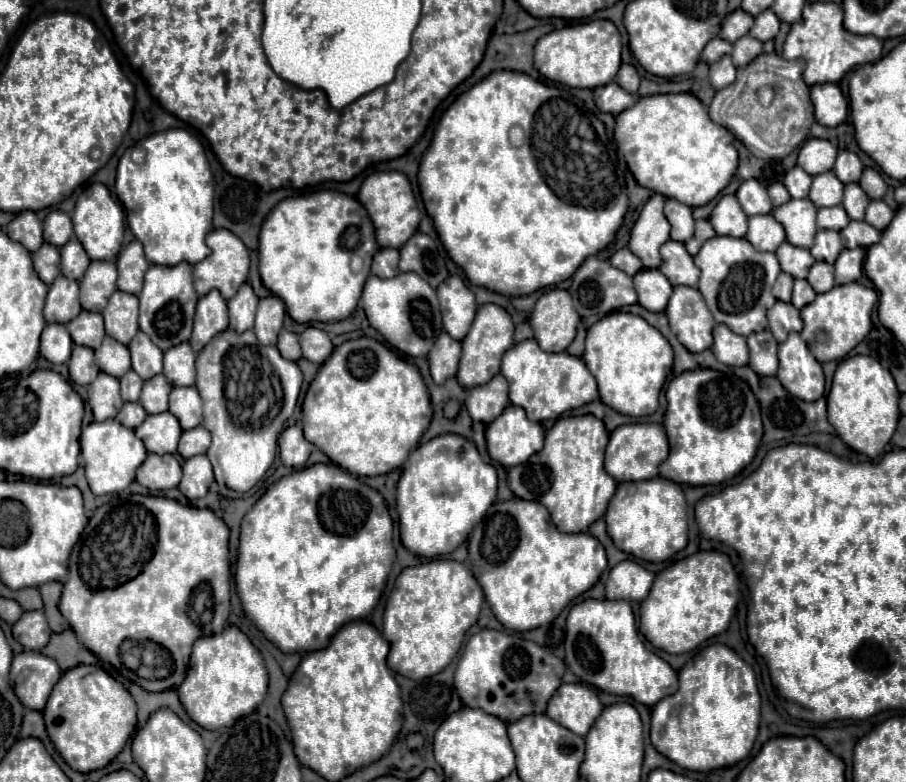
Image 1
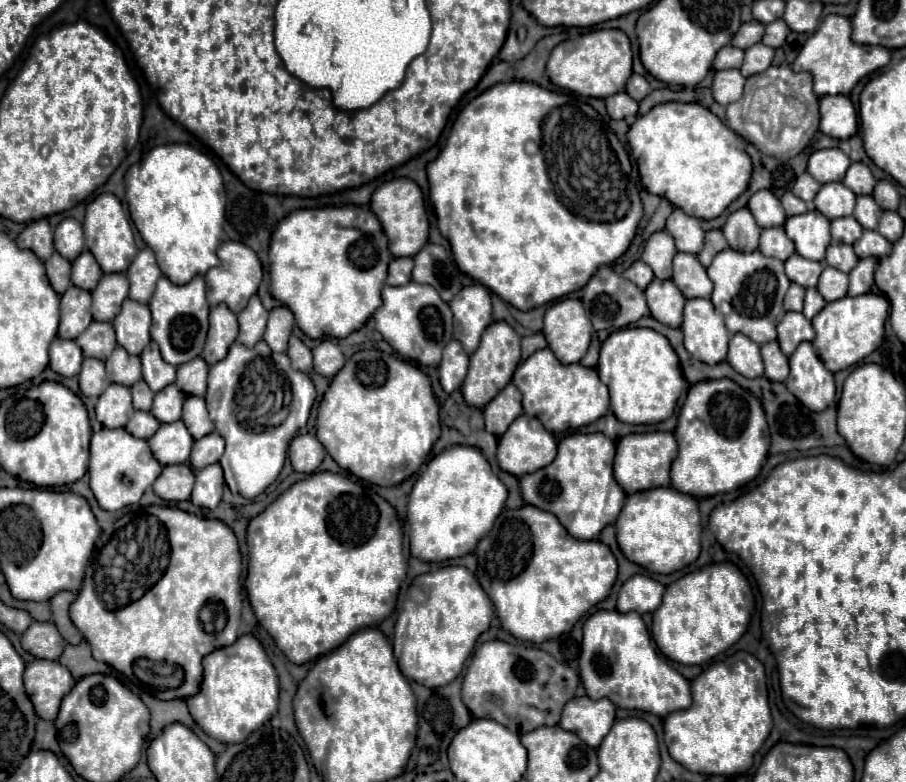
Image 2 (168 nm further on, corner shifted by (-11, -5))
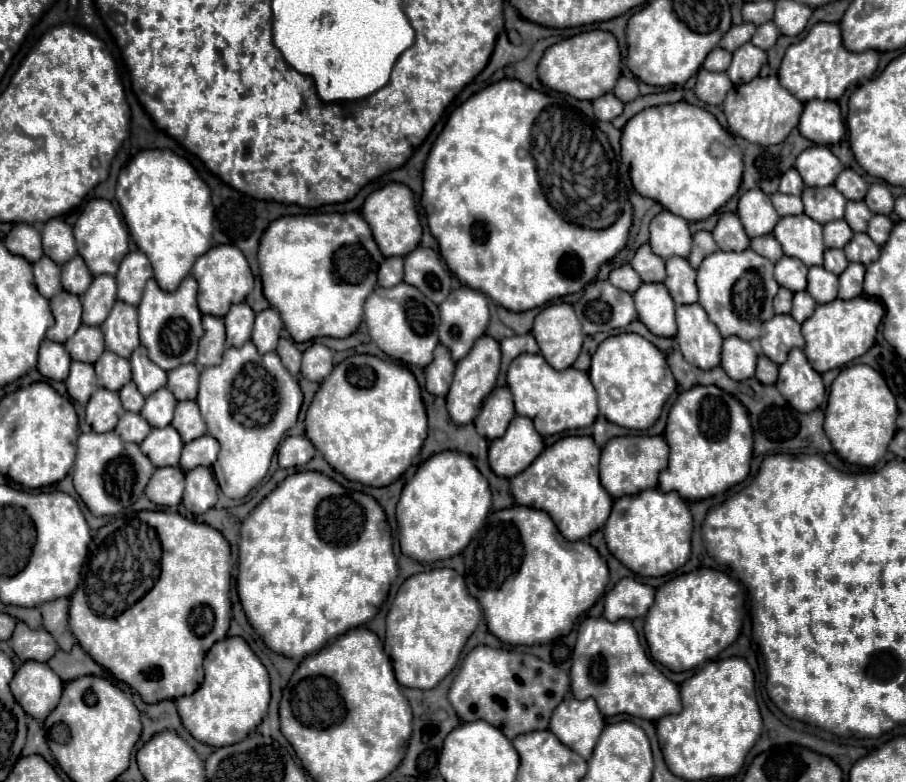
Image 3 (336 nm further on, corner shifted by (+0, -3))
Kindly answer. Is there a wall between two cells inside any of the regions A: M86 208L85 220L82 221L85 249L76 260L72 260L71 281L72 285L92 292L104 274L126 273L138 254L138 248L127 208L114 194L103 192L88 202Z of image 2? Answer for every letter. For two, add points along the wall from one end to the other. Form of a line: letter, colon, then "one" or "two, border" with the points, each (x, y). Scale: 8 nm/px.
A: two, border (85, 248), (92, 253), (104, 273)

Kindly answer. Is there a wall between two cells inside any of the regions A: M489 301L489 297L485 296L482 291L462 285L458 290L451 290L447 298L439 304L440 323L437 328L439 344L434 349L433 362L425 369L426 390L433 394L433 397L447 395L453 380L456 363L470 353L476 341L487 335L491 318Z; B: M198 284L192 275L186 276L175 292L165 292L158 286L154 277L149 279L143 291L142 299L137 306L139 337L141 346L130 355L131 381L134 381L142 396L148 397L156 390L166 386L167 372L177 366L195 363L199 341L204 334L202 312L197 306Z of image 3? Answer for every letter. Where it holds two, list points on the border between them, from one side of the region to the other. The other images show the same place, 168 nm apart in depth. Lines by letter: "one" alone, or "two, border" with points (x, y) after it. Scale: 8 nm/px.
A: two, border (439, 343), (449, 350), (450, 357), (455, 363)
B: two, border (141, 346), (145, 347), (147, 356), (166, 372)

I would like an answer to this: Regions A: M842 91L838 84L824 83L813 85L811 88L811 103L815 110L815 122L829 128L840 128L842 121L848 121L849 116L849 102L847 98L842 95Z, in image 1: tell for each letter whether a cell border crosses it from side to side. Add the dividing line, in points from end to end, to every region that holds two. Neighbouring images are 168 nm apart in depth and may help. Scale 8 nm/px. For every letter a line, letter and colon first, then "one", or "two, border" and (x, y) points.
A: one

